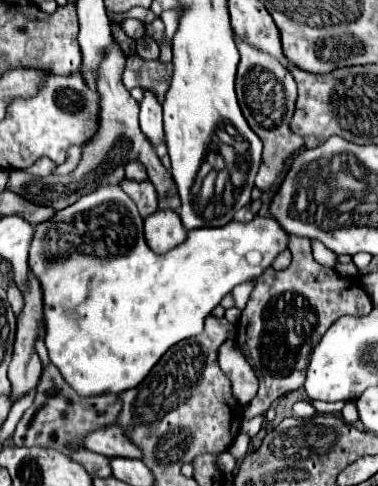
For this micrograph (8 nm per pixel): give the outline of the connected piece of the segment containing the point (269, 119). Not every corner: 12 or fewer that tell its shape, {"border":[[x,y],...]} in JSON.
{"border":[[233,39],[237,99],[263,141],[257,187],[269,191],[303,147],[289,131],[297,83],[273,55]]}

